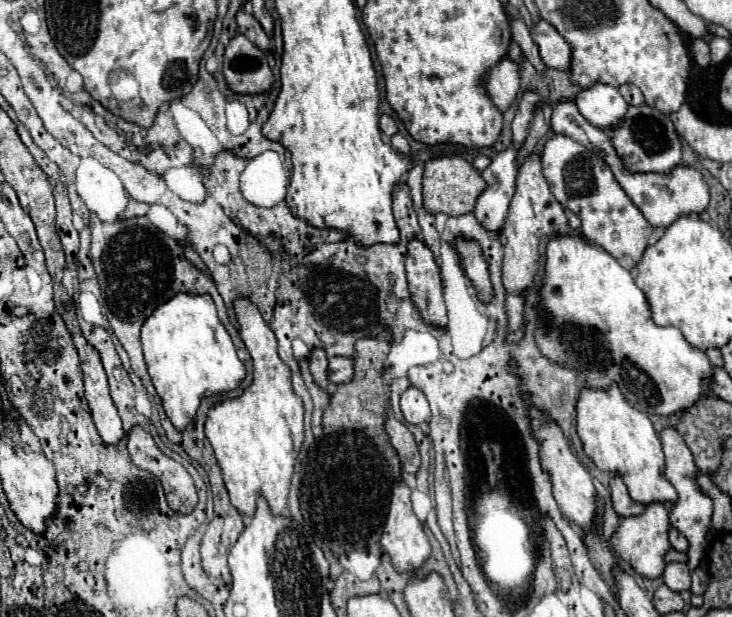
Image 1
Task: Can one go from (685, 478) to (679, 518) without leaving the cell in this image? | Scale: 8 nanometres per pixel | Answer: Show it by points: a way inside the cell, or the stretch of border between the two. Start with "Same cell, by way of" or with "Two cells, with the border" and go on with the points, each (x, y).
Same cell, by way of (693, 501)

